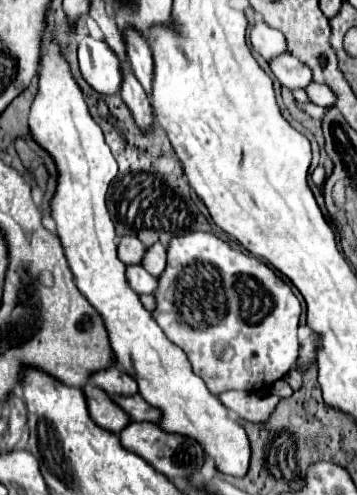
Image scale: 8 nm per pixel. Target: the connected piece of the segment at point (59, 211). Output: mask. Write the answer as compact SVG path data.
M51 30L43 42L43 60L39 72L39 92L29 114L33 138L55 158L59 186L53 198L51 214L57 222L59 240L65 248L69 268L81 294L105 318L113 352L121 370L129 372L139 384L139 394L161 408L161 426L169 432L189 434L201 446L215 466L231 476L243 476L249 468L249 440L243 426L219 402L207 384L193 372L187 356L159 328L153 314L141 304L139 294L129 286L125 264L117 258L117 234L107 212L107 190L117 176L117 160L105 144L103 132L91 118L83 92L71 76L69 64L59 52Z

